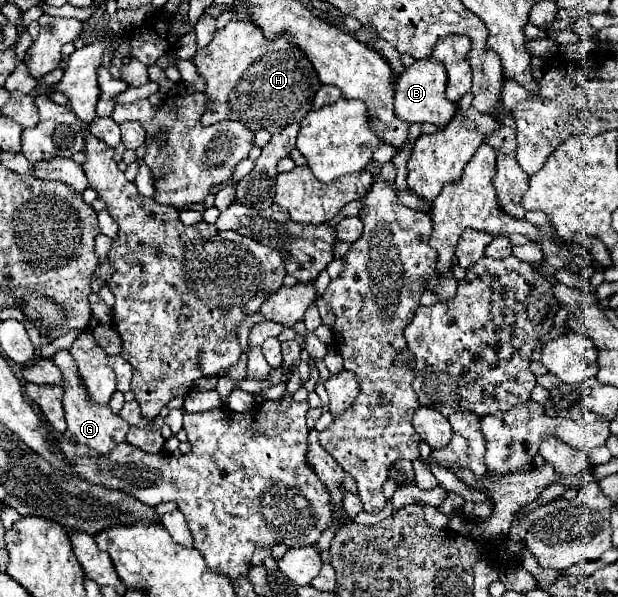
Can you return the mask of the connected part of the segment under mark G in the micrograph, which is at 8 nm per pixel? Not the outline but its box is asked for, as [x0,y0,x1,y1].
[52,350,130,458]

